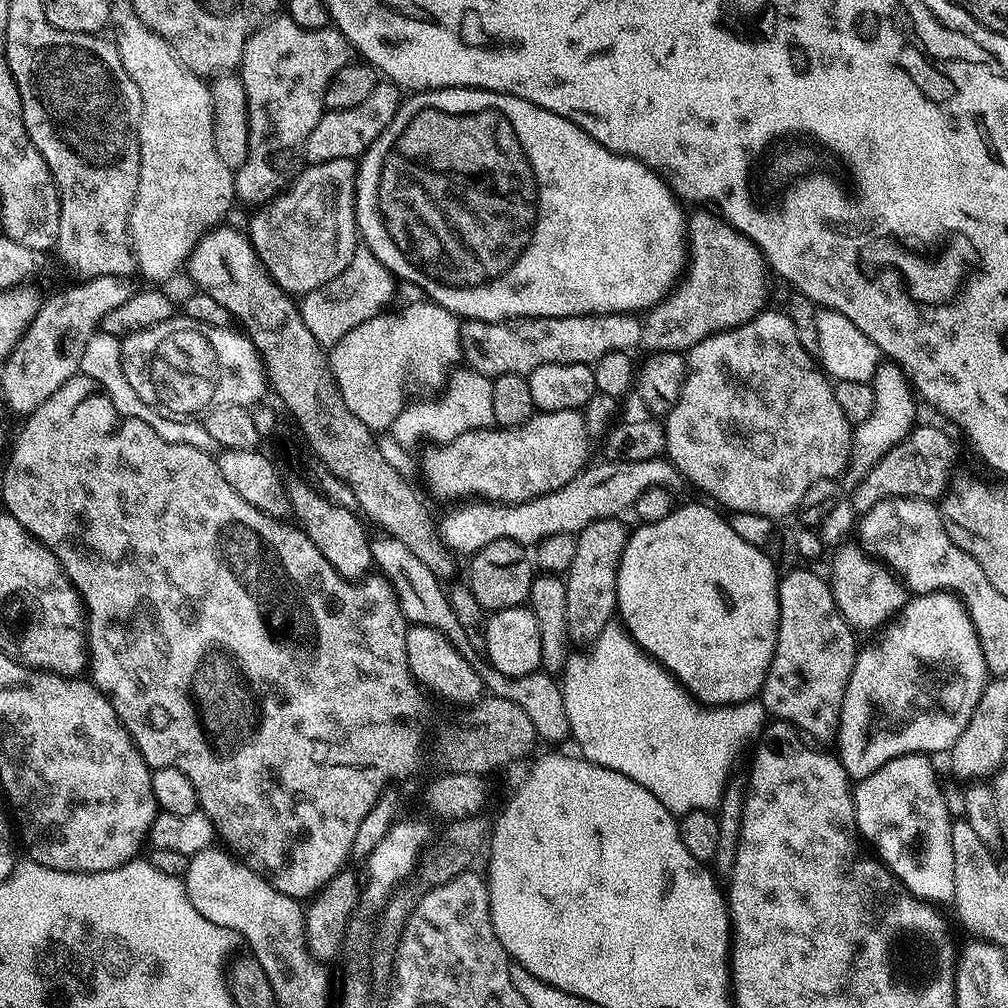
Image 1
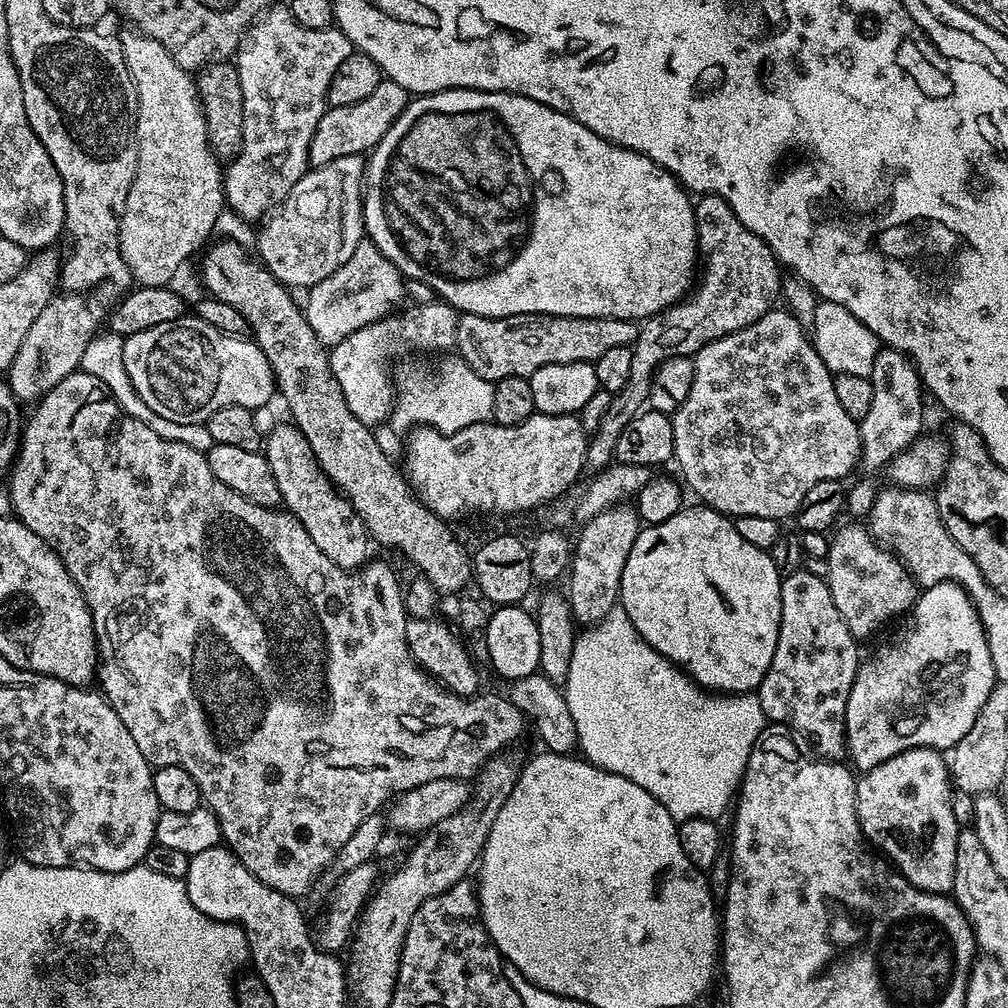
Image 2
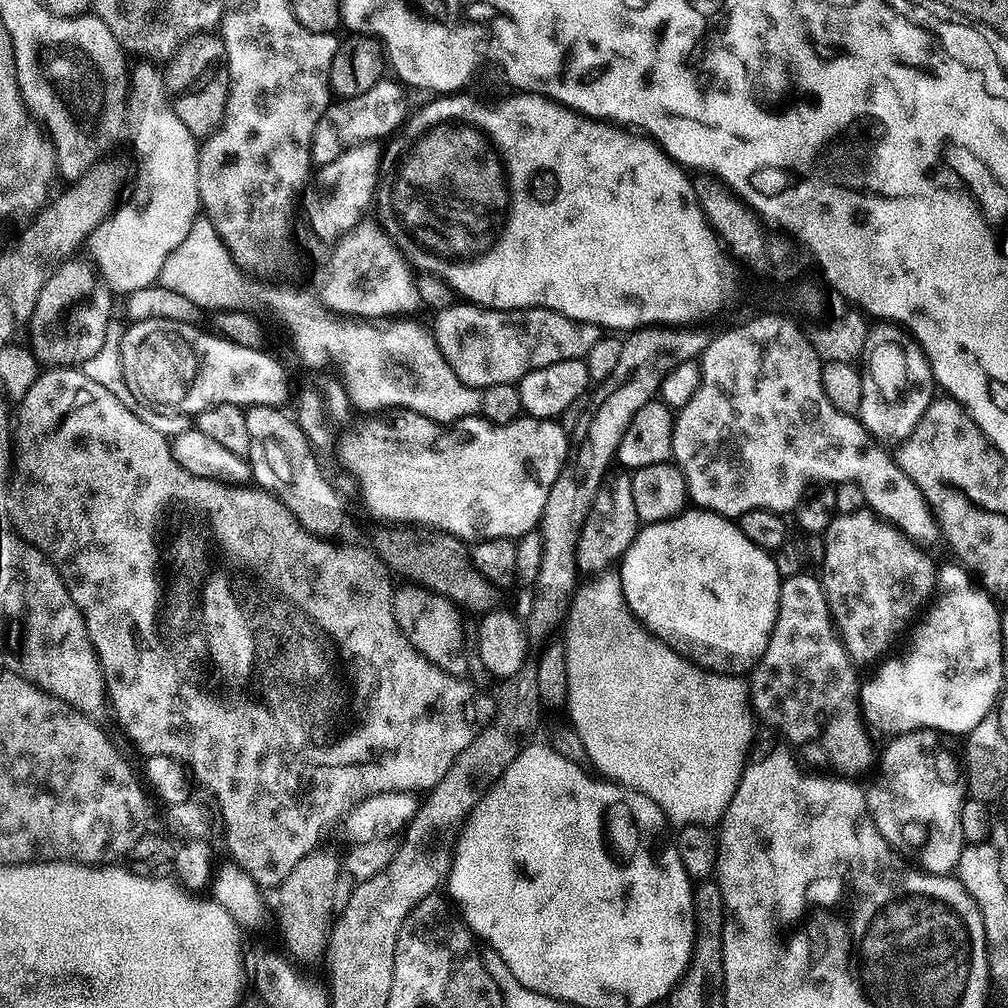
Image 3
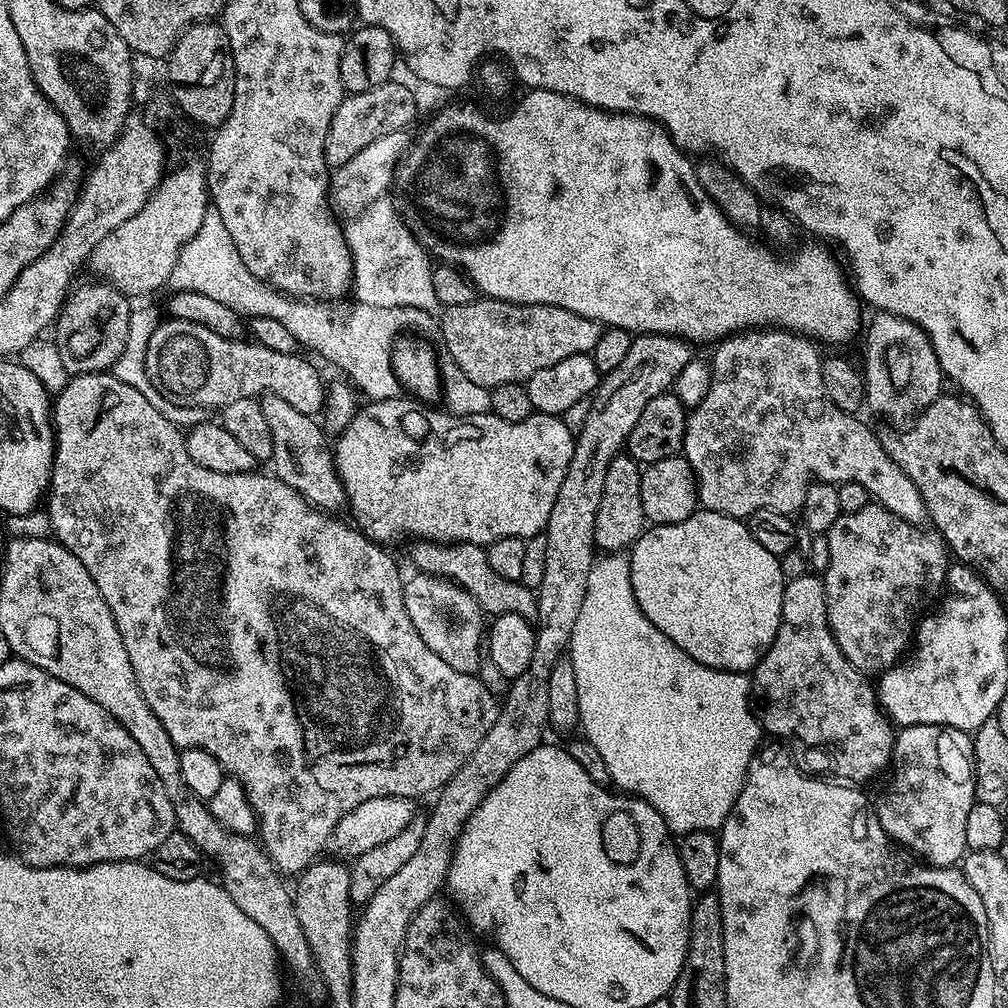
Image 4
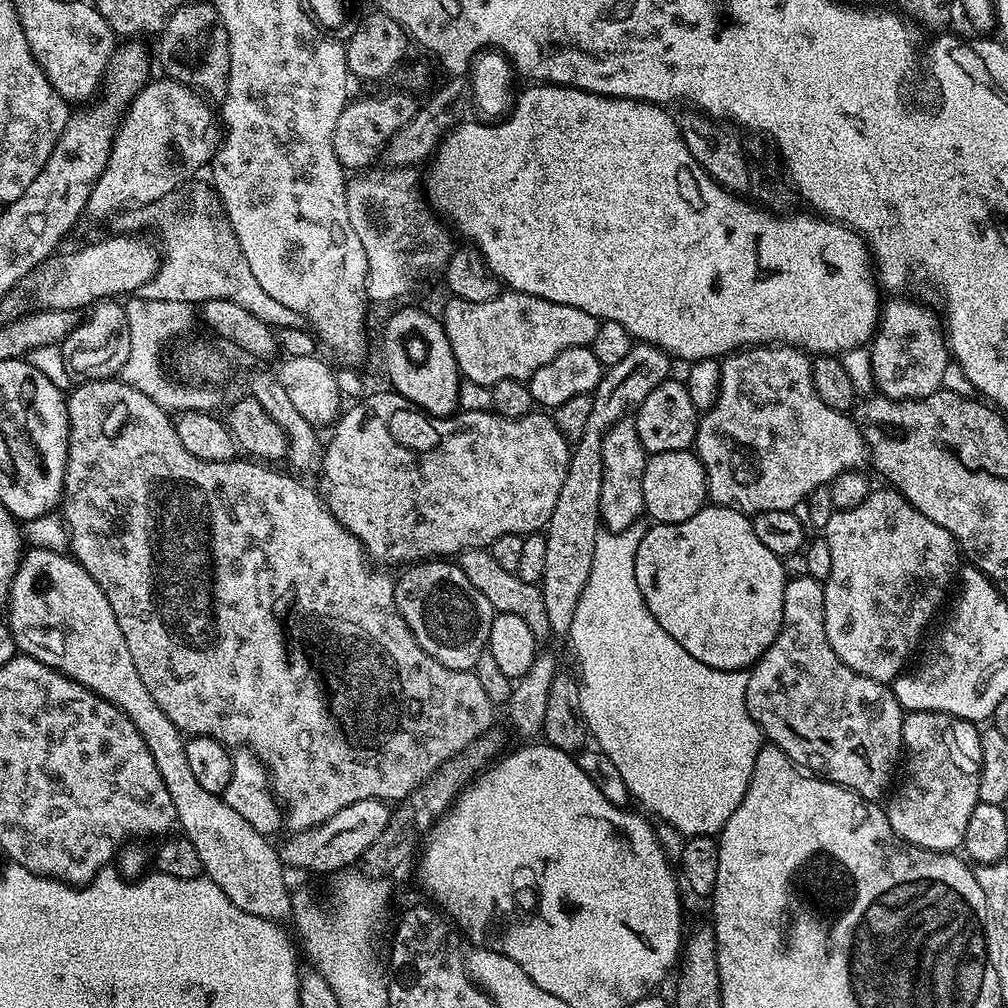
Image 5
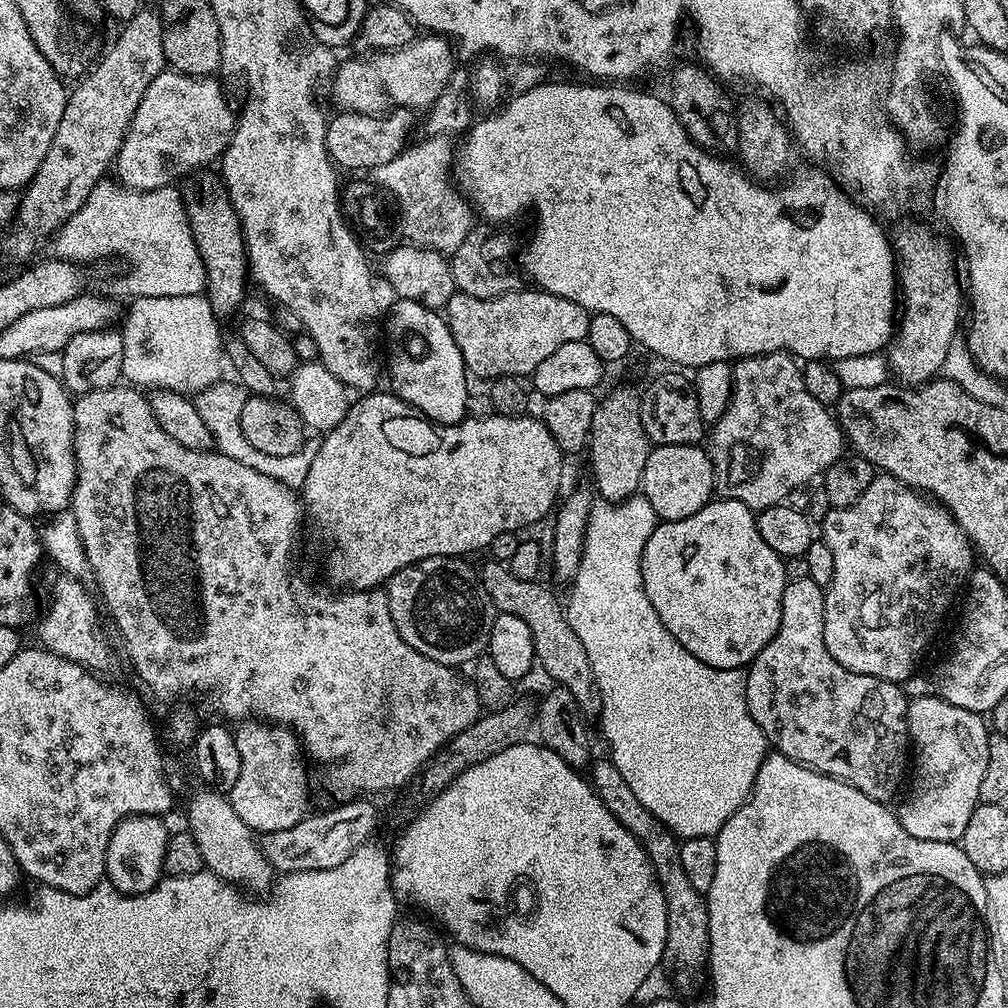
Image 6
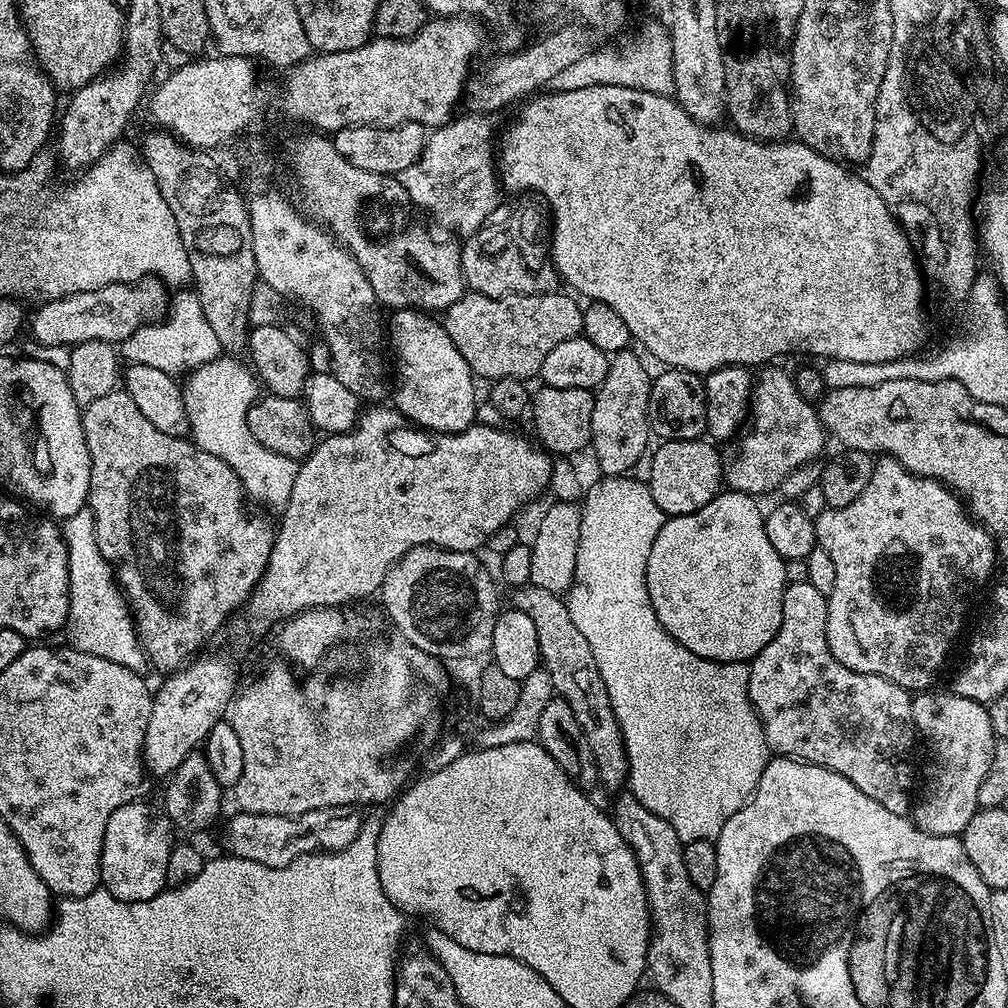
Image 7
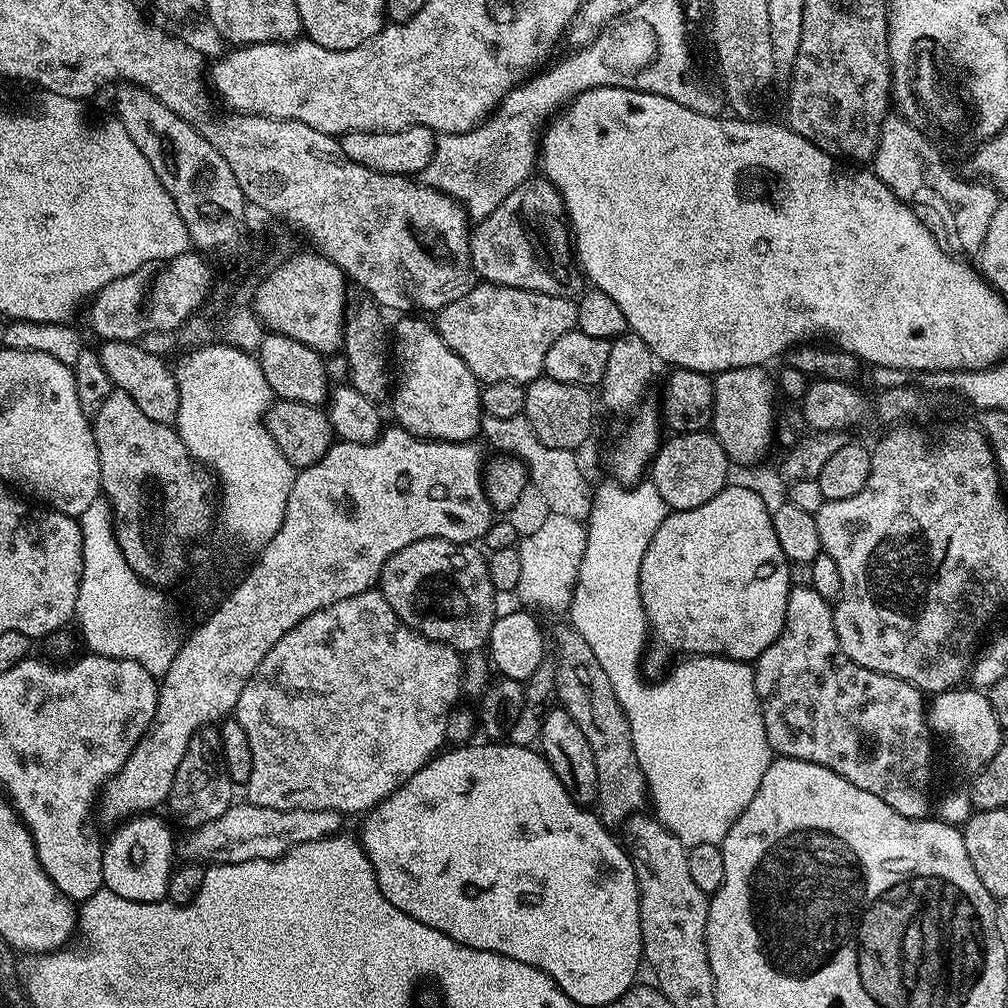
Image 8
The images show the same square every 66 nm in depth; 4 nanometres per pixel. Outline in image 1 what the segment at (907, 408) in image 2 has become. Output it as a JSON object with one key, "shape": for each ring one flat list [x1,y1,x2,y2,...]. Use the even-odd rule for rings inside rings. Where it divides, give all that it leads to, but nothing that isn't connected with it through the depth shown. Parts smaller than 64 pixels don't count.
{"shape":[[883,363,870,383,874,390,874,414,866,422,853,427,848,464,842,473,842,488,848,494,858,490,862,478,866,478,866,474,870,474,870,470,874,470,878,461,890,450,894,450,894,446,898,446,898,442,905,440,918,424,918,420,916,420,917,397,914,395,914,389,908,377,897,364]]}

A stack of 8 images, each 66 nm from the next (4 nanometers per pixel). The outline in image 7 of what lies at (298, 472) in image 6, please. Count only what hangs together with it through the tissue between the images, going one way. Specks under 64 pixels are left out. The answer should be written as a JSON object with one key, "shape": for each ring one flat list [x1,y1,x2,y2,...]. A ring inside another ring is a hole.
{"shape":[[221,354,187,373,182,387,192,443,222,458,235,470,249,501,257,500,268,508,283,510,290,502,290,490,294,490,298,464,282,454,274,454,274,450,266,450,250,434,248,411,258,399,257,373,243,359]]}

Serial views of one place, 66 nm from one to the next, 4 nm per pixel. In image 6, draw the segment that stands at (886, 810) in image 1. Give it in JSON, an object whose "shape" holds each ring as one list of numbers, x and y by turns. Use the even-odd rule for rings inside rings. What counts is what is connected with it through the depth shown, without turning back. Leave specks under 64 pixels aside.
{"shape":[[913,696,908,701,908,739,914,753,914,763,910,768,910,784,912,789,903,797,904,805,898,808,898,815,906,834,914,834,914,838,922,838,930,842,959,842,964,837,966,826,970,822,970,814,974,814,980,803,980,787,982,774,986,770,986,754,988,753,989,725,979,712,962,710,962,706,954,706,954,702,946,702,937,696]]}

